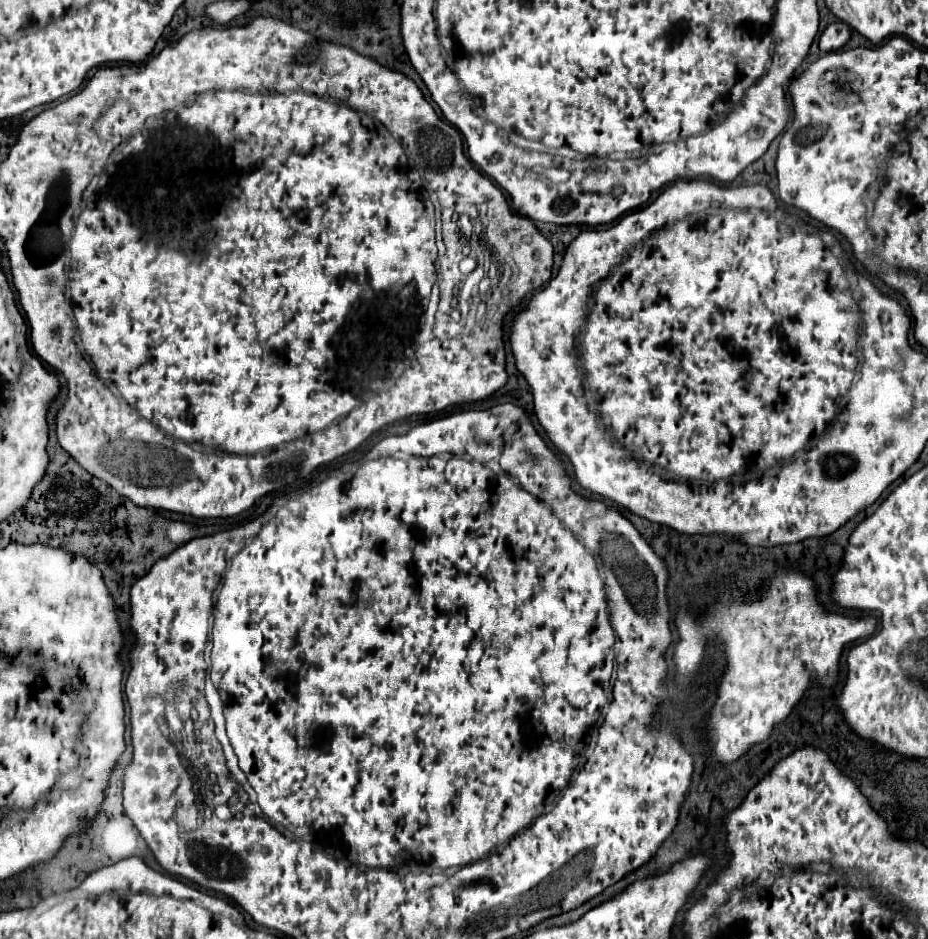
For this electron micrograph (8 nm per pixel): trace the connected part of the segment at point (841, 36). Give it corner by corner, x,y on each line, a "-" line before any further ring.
843,22
829,24
819,36
819,48
823,52
835,52
847,44
849,36
851,36
851,32
849,32
847,24
843,24

